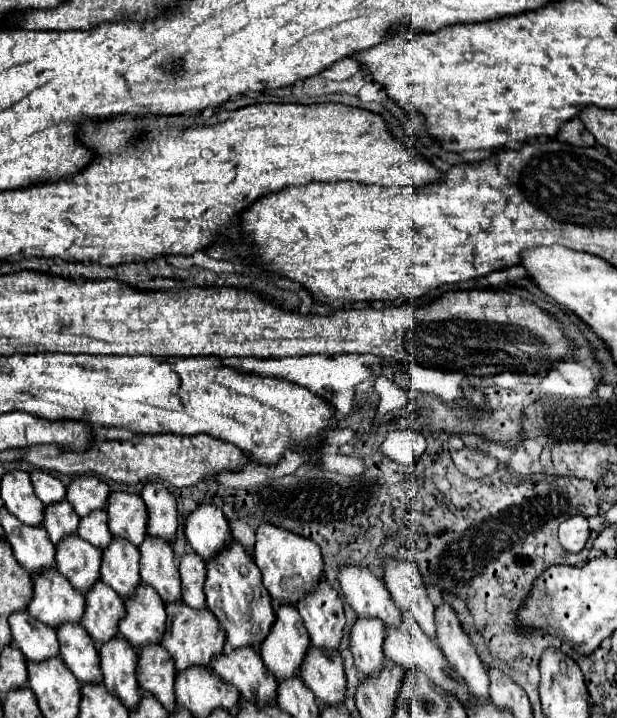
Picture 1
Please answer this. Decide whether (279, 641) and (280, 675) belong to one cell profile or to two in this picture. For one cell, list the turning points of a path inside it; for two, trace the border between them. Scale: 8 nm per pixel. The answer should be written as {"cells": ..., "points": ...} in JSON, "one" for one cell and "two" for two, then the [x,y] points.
{"cells":"one","points":[[278,658]]}

